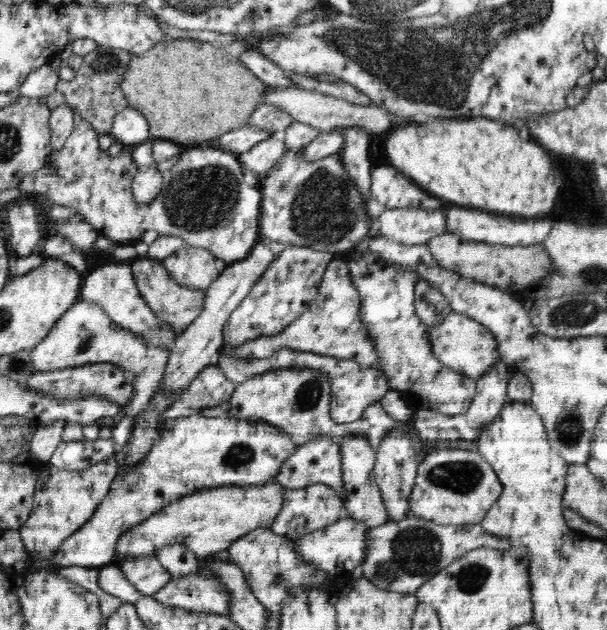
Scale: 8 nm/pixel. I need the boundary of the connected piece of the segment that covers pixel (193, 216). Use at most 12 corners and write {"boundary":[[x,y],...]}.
{"boundary":[[78,113],[18,188],[117,243],[147,230],[226,265],[262,236],[237,154],[186,150],[138,204],[132,147]]}

